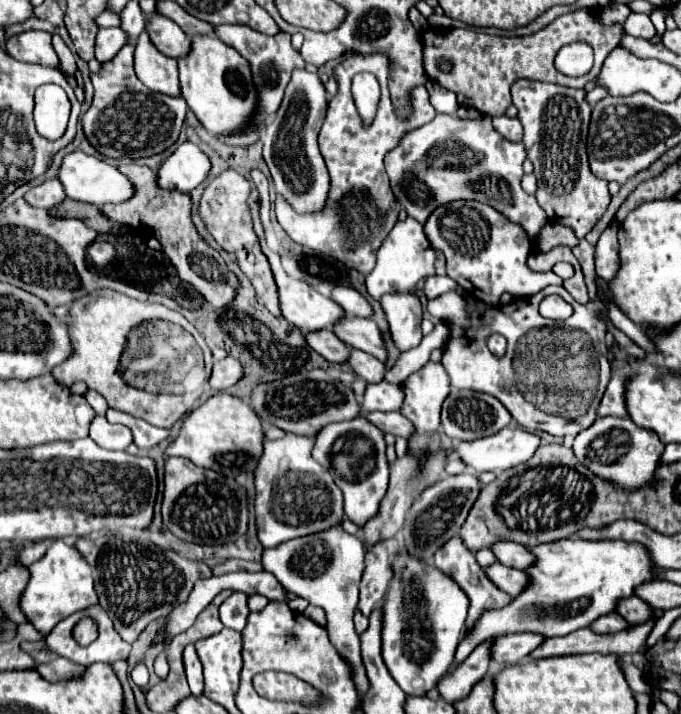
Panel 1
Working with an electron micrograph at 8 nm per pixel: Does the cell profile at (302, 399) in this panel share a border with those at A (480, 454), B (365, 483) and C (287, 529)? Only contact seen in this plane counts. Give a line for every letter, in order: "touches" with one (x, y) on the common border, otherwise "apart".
A: apart
B: touches (337, 421)
C: touches (300, 434)

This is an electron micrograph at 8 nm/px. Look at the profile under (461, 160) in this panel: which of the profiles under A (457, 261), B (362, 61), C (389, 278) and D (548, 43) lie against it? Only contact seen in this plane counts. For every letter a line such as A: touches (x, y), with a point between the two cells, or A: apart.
A: touches (487, 204)
B: touches (391, 151)
C: touches (415, 220)
D: touches (487, 114)

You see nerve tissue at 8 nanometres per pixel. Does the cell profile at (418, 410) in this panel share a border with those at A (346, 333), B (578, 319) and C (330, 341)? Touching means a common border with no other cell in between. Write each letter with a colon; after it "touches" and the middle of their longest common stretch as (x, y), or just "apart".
A: apart
B: touches (446, 372)
C: apart

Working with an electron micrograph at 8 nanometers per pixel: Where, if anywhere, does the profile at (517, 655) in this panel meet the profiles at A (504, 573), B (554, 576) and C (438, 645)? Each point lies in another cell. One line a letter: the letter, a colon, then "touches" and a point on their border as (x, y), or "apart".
A: apart
B: touches (521, 632)
C: apart

